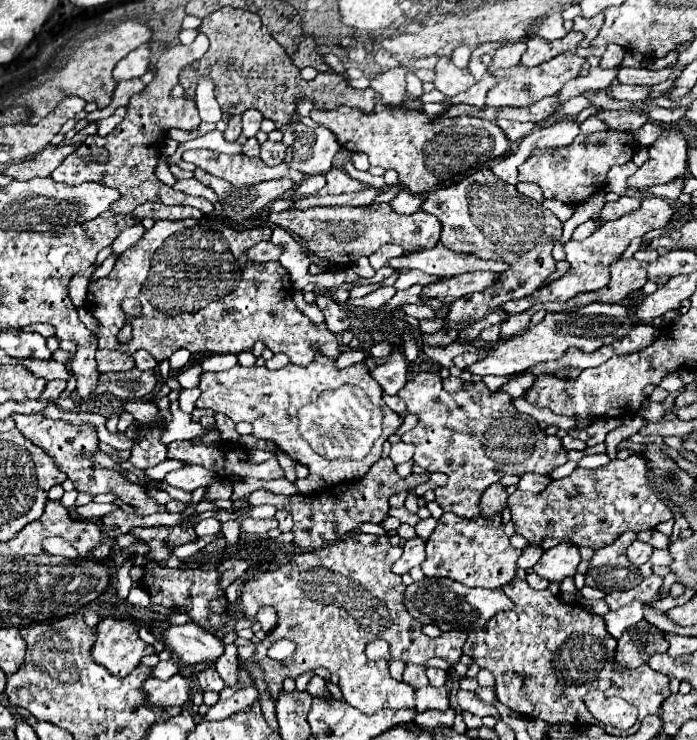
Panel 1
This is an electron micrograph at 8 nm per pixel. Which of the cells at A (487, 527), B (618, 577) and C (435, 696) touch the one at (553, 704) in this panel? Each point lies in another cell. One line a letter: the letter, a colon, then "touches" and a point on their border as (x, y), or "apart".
A: touches (507, 582)
B: apart
C: apart

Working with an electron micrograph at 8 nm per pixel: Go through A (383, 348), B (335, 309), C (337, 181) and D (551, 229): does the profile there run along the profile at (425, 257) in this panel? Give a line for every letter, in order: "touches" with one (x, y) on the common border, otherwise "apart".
A: apart
B: apart
C: apart
D: touches (494, 260)

